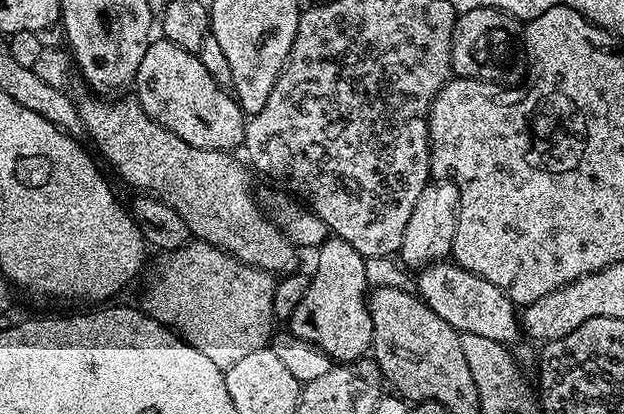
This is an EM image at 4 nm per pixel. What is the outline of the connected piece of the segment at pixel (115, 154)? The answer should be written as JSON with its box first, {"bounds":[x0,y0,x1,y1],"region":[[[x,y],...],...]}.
{"bounds":[77,97,298,274],"region":[[[90,97],[87,100],[79,100],[77,104],[81,125],[86,133],[90,132],[93,135],[93,140],[102,154],[113,163],[114,168],[127,183],[134,184],[137,190],[152,194],[167,206],[174,208],[179,218],[187,222],[190,233],[196,239],[214,244],[216,248],[231,253],[236,260],[274,274],[288,274],[298,267],[298,249],[273,223],[259,200],[253,197],[253,184],[249,181],[250,169],[233,157],[236,155],[228,151],[207,150],[191,146],[191,142],[183,142],[183,138],[171,134],[171,130],[167,130],[158,120],[145,113],[143,106],[134,97]]]}

